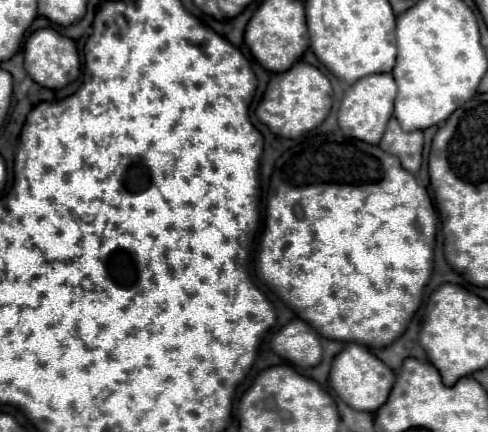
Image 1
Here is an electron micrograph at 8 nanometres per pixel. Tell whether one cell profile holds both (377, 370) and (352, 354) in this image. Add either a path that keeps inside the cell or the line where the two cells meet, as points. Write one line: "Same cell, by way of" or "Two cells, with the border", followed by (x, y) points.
Same cell, by way of (366, 356)

